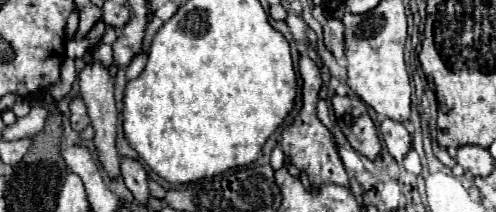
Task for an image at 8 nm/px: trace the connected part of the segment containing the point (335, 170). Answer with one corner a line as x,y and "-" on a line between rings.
308,54
300,56
298,62
298,70
302,76
302,108
298,112
298,116
294,118
294,122
282,132
282,150
286,154
286,158
296,166
296,168
304,168
304,172
308,174
308,180
314,186
322,186
322,184
340,184
340,186
348,186
348,174
340,162
340,156
336,152
336,146
332,142
330,132
322,126
322,122
316,118
316,102
318,102
318,88
322,86
322,76
318,66
308,58

